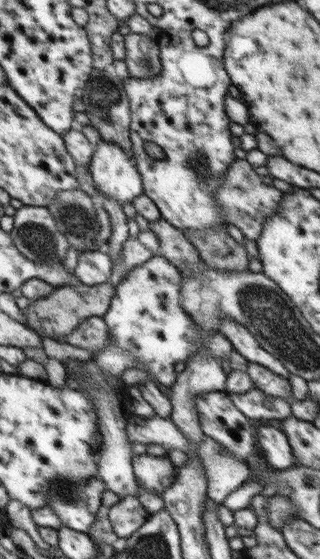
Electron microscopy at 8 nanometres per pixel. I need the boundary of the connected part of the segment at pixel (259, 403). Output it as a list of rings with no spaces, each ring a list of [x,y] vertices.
[[[253,388],[244,393],[229,393],[233,404],[247,417],[256,422],[264,419],[282,420],[292,415],[288,400],[265,394],[262,390]]]

